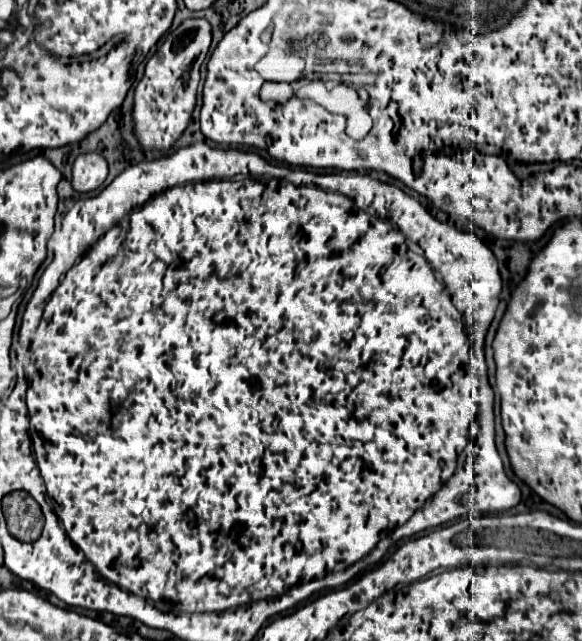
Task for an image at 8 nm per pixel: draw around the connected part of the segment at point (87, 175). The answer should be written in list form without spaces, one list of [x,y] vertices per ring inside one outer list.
[[[80,154],[72,166],[72,188],[76,192],[90,192],[102,186],[108,176],[108,164],[100,154]]]

